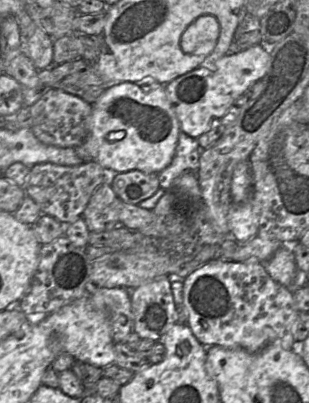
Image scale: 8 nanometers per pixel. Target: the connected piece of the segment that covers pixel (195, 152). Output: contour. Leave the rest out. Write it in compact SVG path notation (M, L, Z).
M180 132L175 155L165 169L158 173L159 186L171 190L174 181L185 171L197 172L202 149L195 138Z

